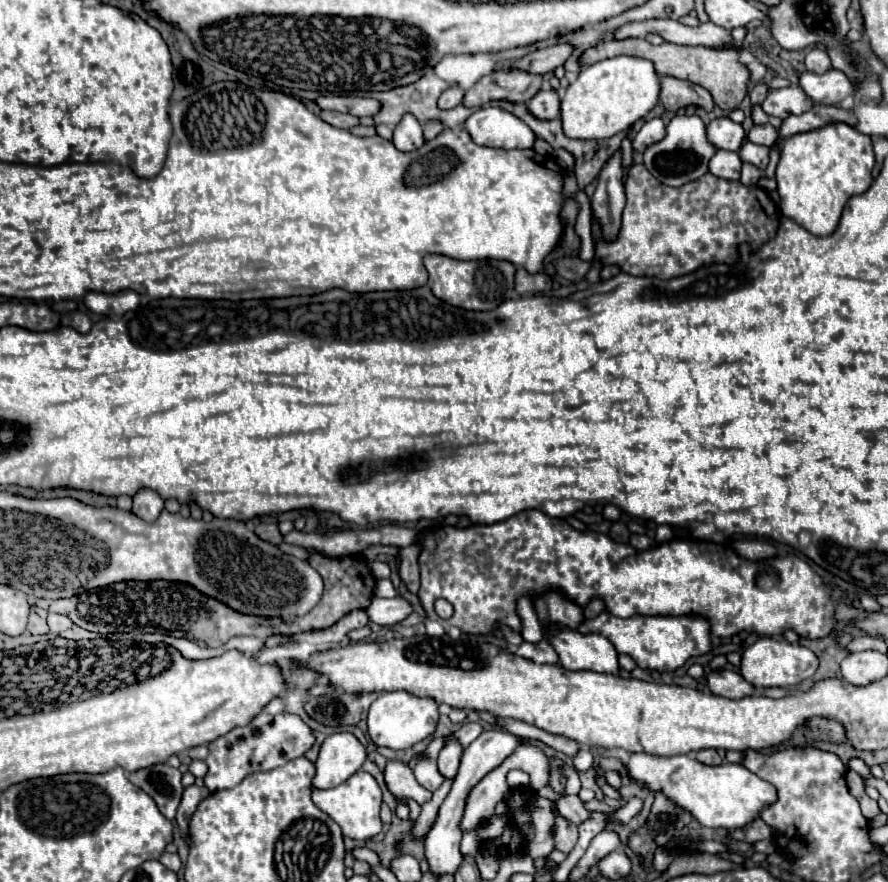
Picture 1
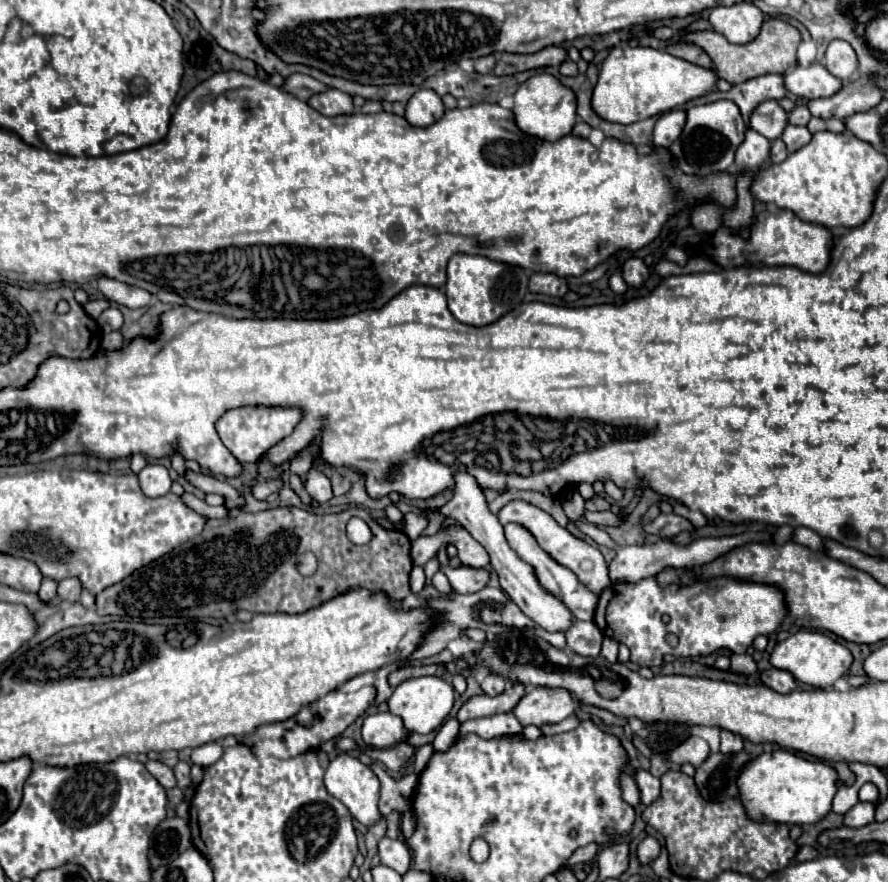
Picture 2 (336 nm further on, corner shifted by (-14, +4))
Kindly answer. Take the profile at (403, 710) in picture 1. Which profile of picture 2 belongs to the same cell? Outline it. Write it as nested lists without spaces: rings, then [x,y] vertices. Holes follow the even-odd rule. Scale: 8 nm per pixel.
[[[421,676],[421,678],[411,678],[411,680],[399,684],[393,690],[387,704],[389,704],[389,712],[403,720],[403,726],[407,732],[429,734],[429,732],[437,730],[443,724],[443,720],[449,716],[449,712],[453,708],[453,696],[455,696],[453,686],[449,682],[445,682],[443,678]]]

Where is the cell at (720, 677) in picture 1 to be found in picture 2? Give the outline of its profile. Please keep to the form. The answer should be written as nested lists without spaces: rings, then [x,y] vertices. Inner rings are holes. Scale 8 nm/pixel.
[[[769,668],[765,672],[761,672],[761,682],[775,690],[775,692],[781,692],[781,694],[789,694],[791,690],[797,688],[797,680],[785,672],[785,670],[777,670],[777,668]]]

